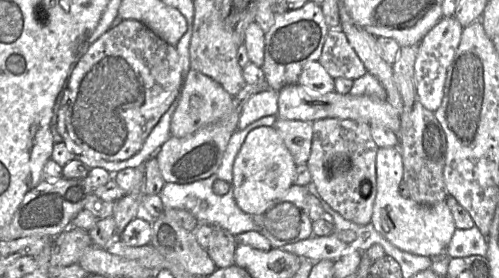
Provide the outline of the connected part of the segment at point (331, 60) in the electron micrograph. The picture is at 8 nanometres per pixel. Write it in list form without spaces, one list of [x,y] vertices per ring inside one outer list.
[[[329,28],[318,62],[332,78],[356,80],[367,70],[341,28]]]

